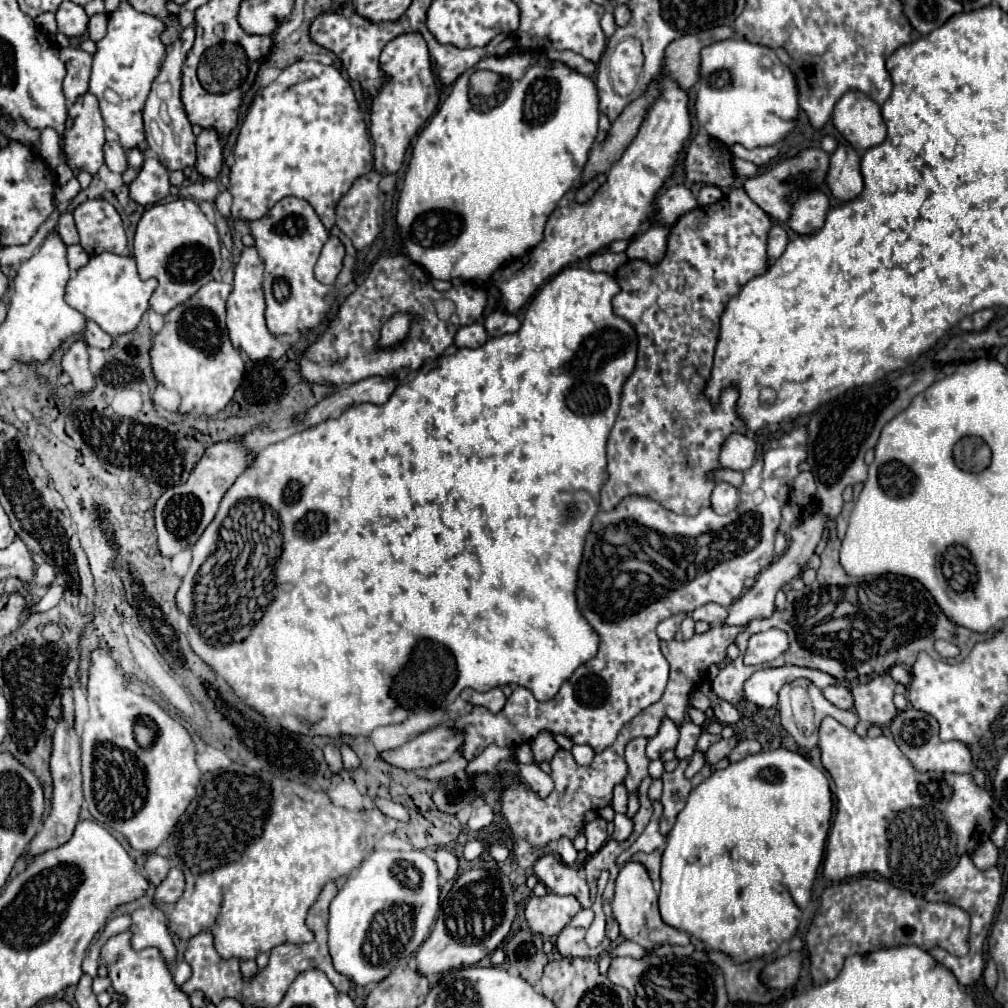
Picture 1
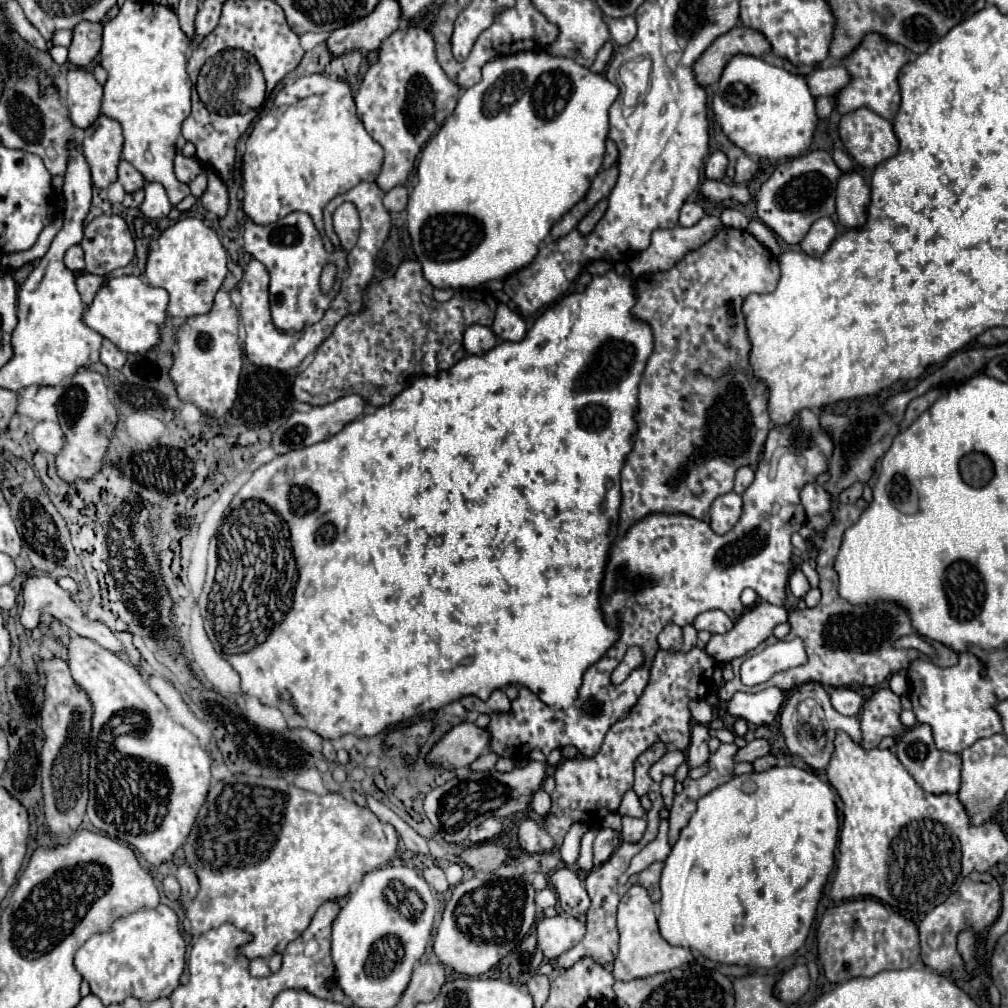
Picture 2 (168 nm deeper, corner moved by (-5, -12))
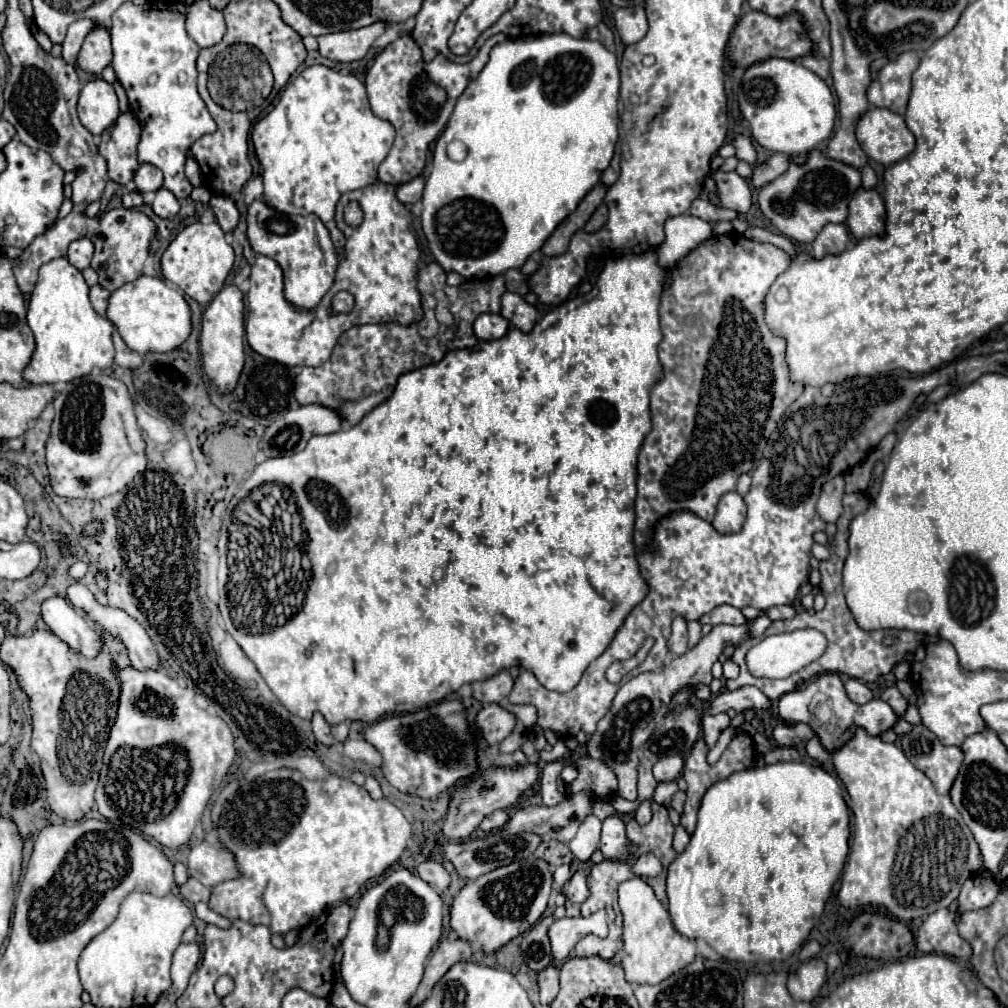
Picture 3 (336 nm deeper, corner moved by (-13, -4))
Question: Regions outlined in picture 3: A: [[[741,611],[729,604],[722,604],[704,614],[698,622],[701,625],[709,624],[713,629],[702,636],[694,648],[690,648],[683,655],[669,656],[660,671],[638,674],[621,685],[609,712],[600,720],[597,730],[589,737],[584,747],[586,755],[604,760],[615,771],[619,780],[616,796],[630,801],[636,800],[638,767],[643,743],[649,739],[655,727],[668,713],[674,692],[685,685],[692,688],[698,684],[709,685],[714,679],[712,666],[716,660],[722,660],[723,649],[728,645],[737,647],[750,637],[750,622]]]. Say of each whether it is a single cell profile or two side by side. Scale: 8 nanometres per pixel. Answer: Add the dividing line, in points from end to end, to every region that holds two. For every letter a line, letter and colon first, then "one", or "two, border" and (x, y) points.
A: two, border (748, 621), (740, 624), (718, 623), (712, 626)

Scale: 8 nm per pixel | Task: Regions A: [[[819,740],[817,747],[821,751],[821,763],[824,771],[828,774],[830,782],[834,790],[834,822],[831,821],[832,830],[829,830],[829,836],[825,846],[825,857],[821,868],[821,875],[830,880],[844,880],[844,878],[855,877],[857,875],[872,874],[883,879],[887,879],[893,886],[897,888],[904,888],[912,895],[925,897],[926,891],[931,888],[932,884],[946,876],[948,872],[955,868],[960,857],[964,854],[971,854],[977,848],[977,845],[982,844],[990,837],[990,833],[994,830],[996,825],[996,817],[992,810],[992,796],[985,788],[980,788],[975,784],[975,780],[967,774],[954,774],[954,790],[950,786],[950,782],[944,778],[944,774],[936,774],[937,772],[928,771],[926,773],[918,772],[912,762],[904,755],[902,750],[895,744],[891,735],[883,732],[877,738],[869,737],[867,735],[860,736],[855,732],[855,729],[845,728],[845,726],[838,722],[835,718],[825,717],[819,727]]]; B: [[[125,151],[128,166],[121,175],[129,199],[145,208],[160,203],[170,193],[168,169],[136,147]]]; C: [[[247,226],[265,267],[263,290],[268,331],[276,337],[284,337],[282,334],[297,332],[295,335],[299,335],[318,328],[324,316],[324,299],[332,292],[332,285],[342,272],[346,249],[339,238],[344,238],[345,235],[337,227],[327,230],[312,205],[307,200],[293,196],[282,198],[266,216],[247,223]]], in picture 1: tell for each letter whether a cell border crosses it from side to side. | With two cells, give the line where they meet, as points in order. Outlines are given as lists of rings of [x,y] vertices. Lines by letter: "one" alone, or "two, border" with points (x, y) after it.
A: one
B: two, border (146, 155), (137, 174), (126, 184)
C: two, border (338, 238), (332, 235), (323, 244), (313, 268), (313, 273), (319, 281), (331, 285)

